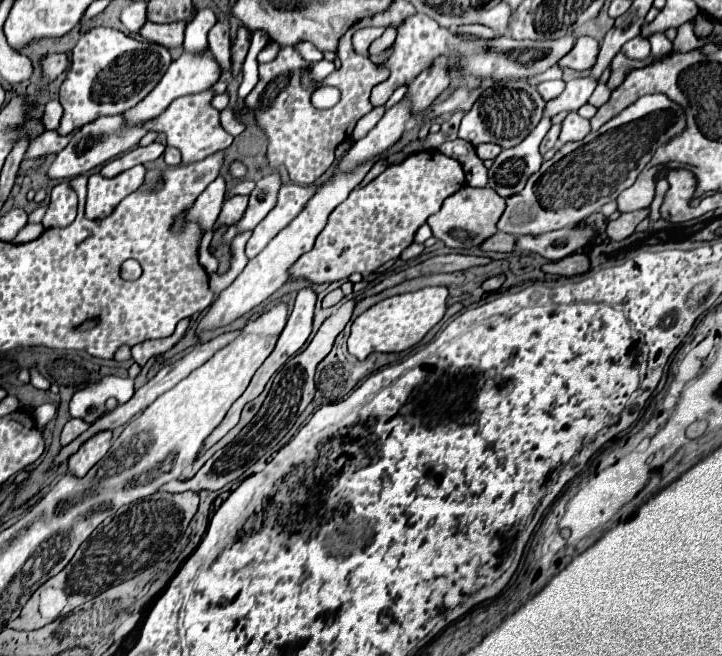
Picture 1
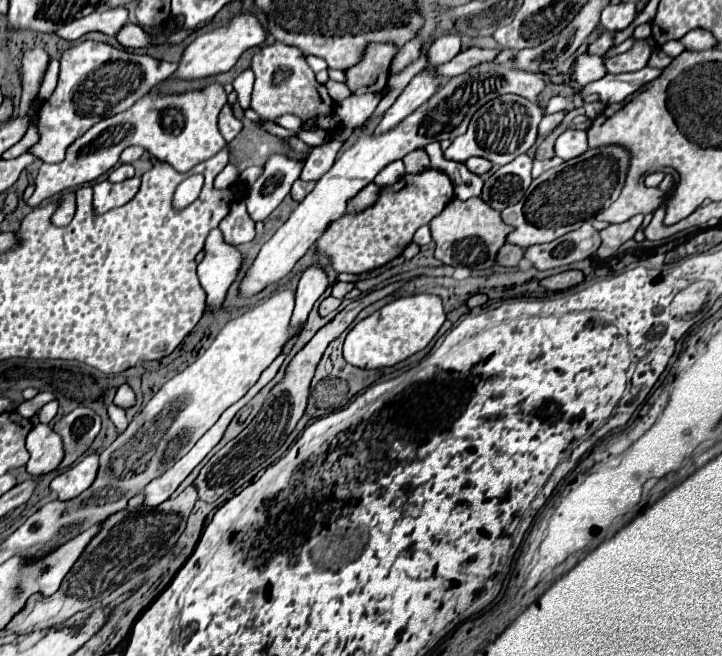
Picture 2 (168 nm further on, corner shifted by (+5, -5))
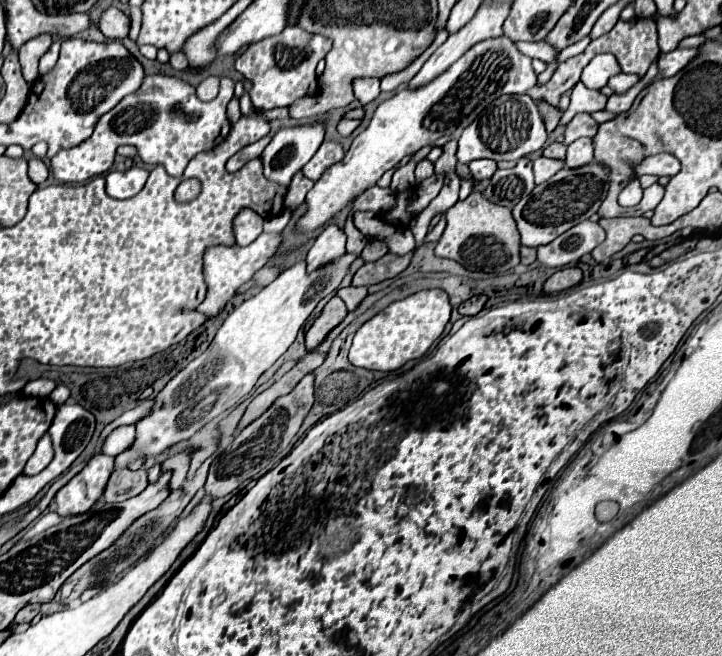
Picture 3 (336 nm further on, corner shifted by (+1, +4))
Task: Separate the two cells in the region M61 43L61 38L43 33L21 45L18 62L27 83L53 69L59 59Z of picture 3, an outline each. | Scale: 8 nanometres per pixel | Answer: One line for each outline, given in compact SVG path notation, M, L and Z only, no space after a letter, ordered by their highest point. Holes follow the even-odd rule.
M43 33L25 42L25 44L22 44L21 48L19 48L18 62L22 70L23 79L27 81L27 83L34 82L34 80L40 76L38 62L41 56L49 50L52 42L54 42L54 36Z
M55 37L51 47L49 47L49 50L41 56L41 59L38 62L38 70L40 75L51 71L53 66L55 66L57 59L59 59L61 43L61 38Z

